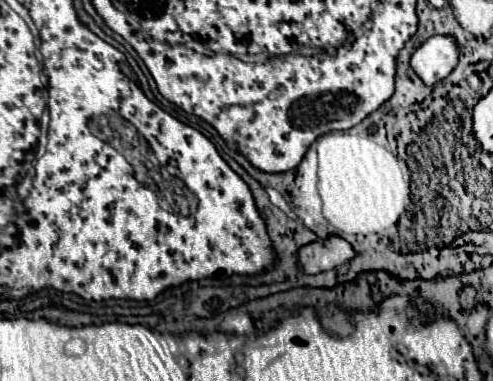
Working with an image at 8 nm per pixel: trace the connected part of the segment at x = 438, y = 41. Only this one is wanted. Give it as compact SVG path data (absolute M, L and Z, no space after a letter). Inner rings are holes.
M432 36L410 58L410 66L426 86L444 80L458 64L460 46L454 36Z

